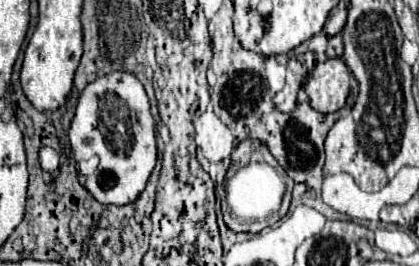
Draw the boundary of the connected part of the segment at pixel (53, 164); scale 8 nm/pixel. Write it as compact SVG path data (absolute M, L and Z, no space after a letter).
M41 148L39 150L39 162L41 162L43 170L53 172L59 168L59 154L53 148Z

